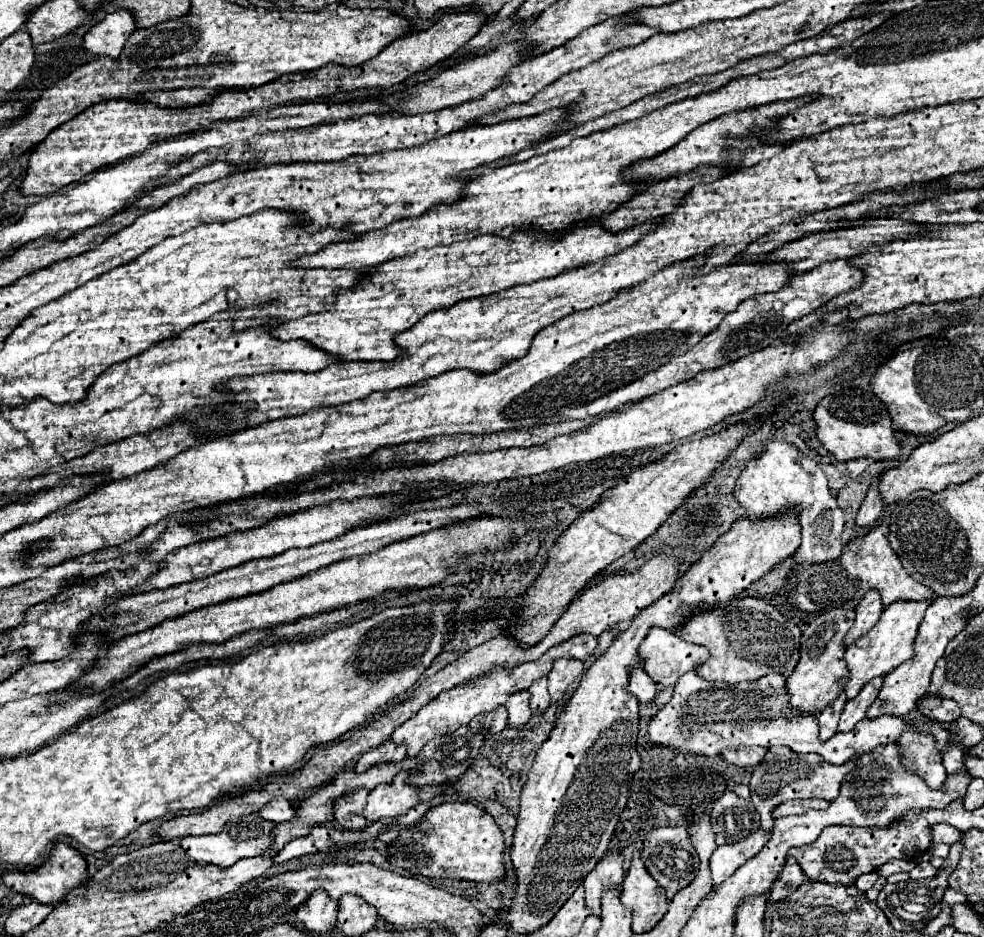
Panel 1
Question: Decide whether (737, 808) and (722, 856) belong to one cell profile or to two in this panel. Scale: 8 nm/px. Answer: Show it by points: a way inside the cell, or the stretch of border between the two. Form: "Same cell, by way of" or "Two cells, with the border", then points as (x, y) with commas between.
Two cells, with the border (717, 846), (745, 840), (746, 838), (748, 838), (748, 836), (750, 836), (750, 834), (753, 834), (756, 830), (759, 830), (761, 827)

